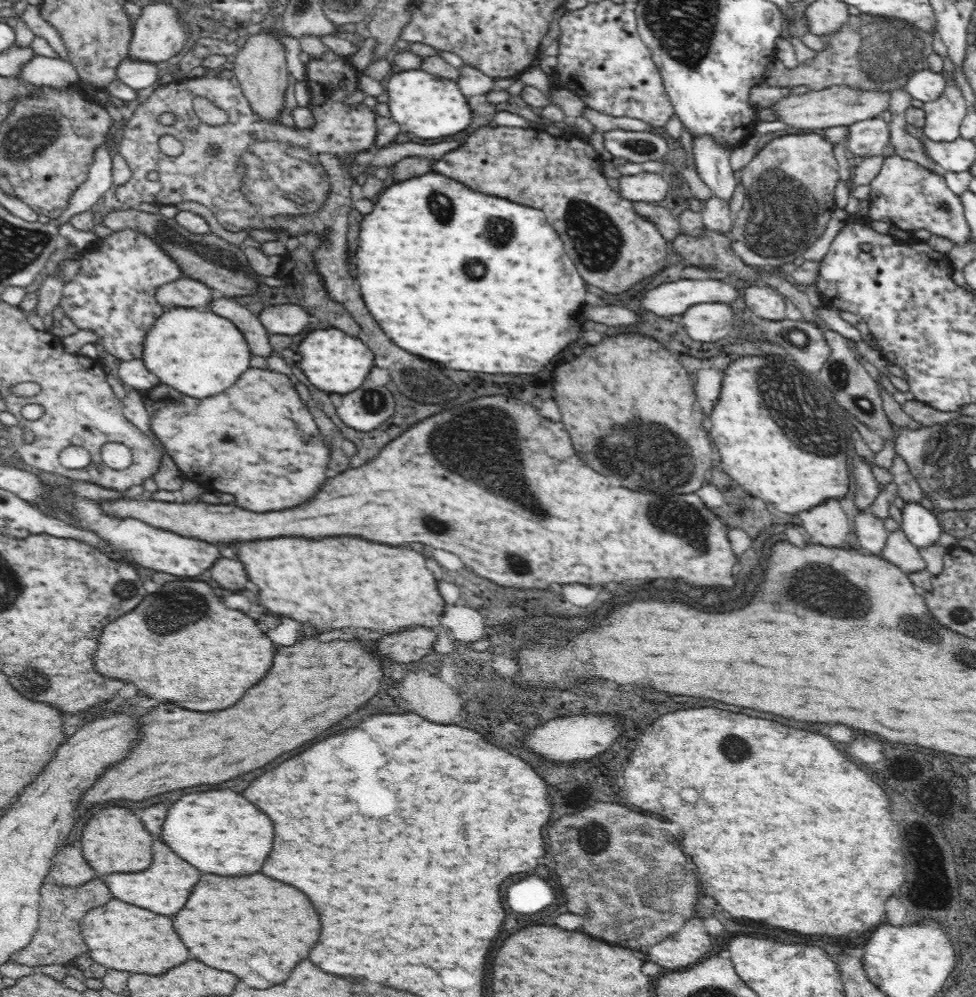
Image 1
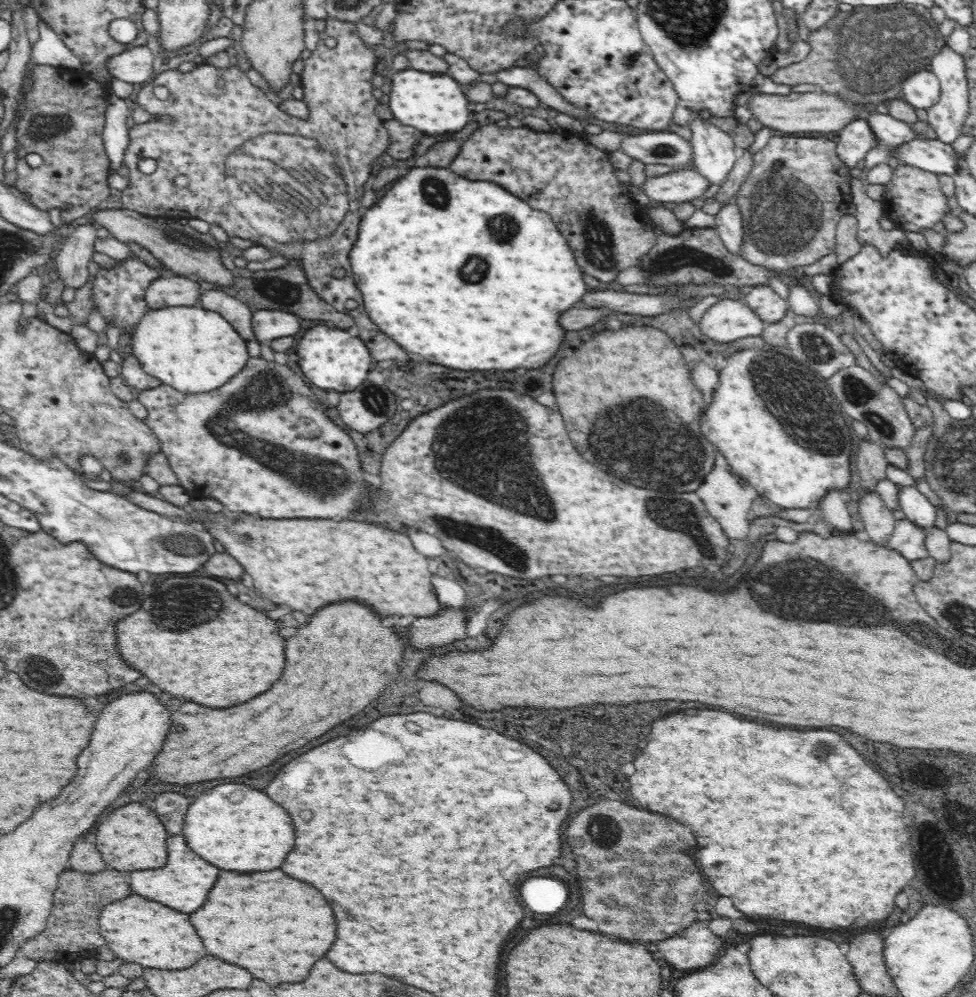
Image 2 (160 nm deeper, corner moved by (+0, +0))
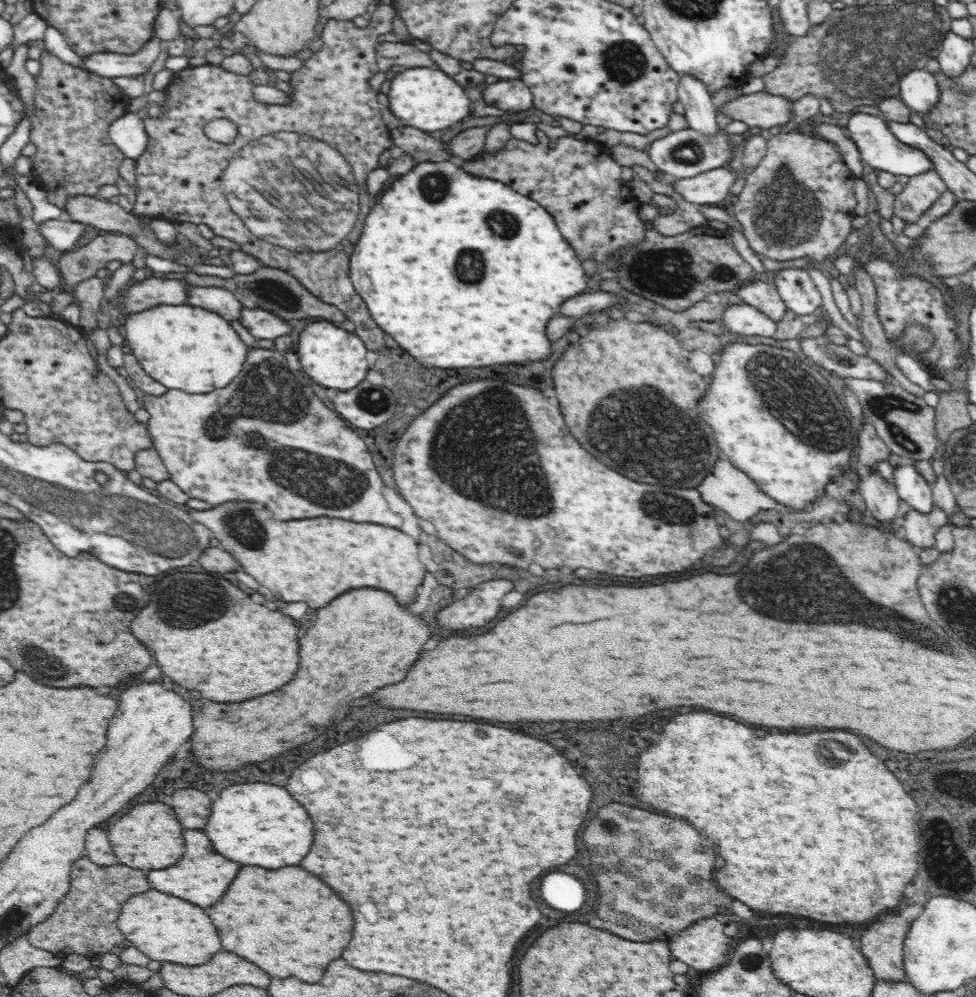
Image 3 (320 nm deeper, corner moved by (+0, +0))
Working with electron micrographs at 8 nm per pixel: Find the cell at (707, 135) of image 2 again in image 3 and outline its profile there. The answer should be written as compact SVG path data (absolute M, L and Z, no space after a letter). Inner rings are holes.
M679 76L679 101L683 104L684 116L691 130L709 138L720 132L717 111L700 80L694 76Z

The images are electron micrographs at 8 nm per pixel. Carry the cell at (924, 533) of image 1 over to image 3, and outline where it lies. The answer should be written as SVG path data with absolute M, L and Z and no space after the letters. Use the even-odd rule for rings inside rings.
M906 460L894 468L894 480L899 498L920 512L927 513L932 510L932 487L924 476L915 468L914 461Z

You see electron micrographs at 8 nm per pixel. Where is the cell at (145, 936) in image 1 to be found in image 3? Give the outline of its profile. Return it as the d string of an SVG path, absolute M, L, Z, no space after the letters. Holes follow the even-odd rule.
M156 890L130 896L122 905L122 912L116 919L118 928L124 932L124 936L135 948L146 954L154 966L159 962L200 966L200 962L208 962L208 958L220 952L216 950L216 930L208 926L204 910L196 910L196 906L180 902L180 898L168 898L168 894L156 894Z

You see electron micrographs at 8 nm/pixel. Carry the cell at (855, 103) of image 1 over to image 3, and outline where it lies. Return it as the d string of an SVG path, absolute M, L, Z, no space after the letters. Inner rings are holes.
M764 91L728 100L719 112L726 114L732 120L747 124L748 127L771 131L781 128L782 124L788 124L792 120L790 102L786 102L784 96L770 96Z

